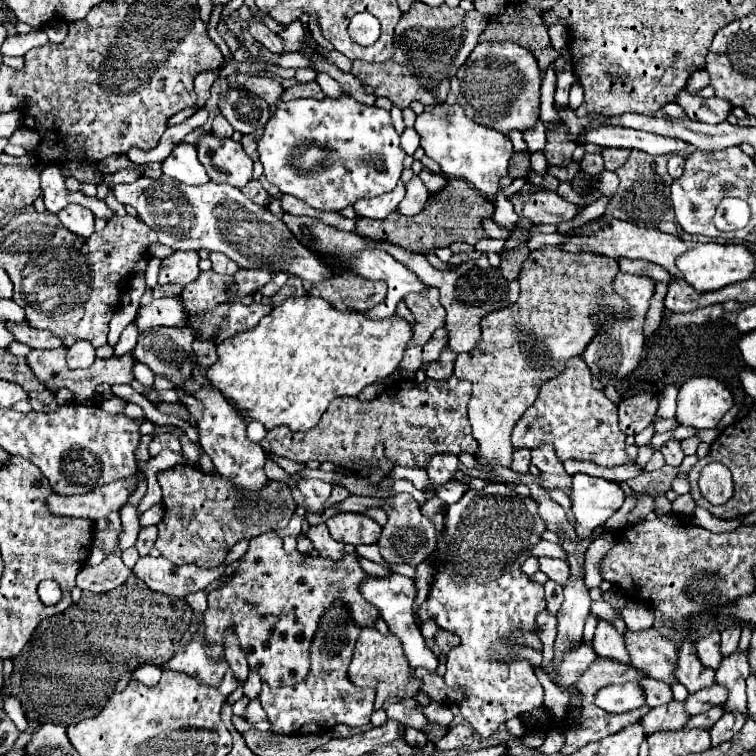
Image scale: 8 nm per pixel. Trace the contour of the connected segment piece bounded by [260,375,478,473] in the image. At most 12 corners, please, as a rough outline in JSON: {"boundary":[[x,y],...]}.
{"boundary":[[398,379],[338,397],[314,429],[268,431],[264,451],[358,473],[382,443],[398,465],[478,451],[471,383]]}

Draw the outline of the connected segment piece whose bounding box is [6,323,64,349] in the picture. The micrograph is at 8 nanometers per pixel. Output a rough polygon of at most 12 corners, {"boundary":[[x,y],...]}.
{"boundary":[[28,325],[6,327],[16,341],[36,349],[64,347],[62,341]]}

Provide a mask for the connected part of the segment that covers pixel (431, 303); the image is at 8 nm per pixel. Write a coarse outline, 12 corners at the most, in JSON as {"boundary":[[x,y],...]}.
{"boundary":[[438,291],[428,297],[406,295],[406,307],[414,313],[418,329],[434,333],[444,327],[446,311]]}

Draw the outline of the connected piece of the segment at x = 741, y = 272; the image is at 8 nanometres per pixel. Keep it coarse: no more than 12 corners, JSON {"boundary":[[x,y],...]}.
{"boundary":[[698,245],[676,259],[698,293],[750,279],[744,245]]}

